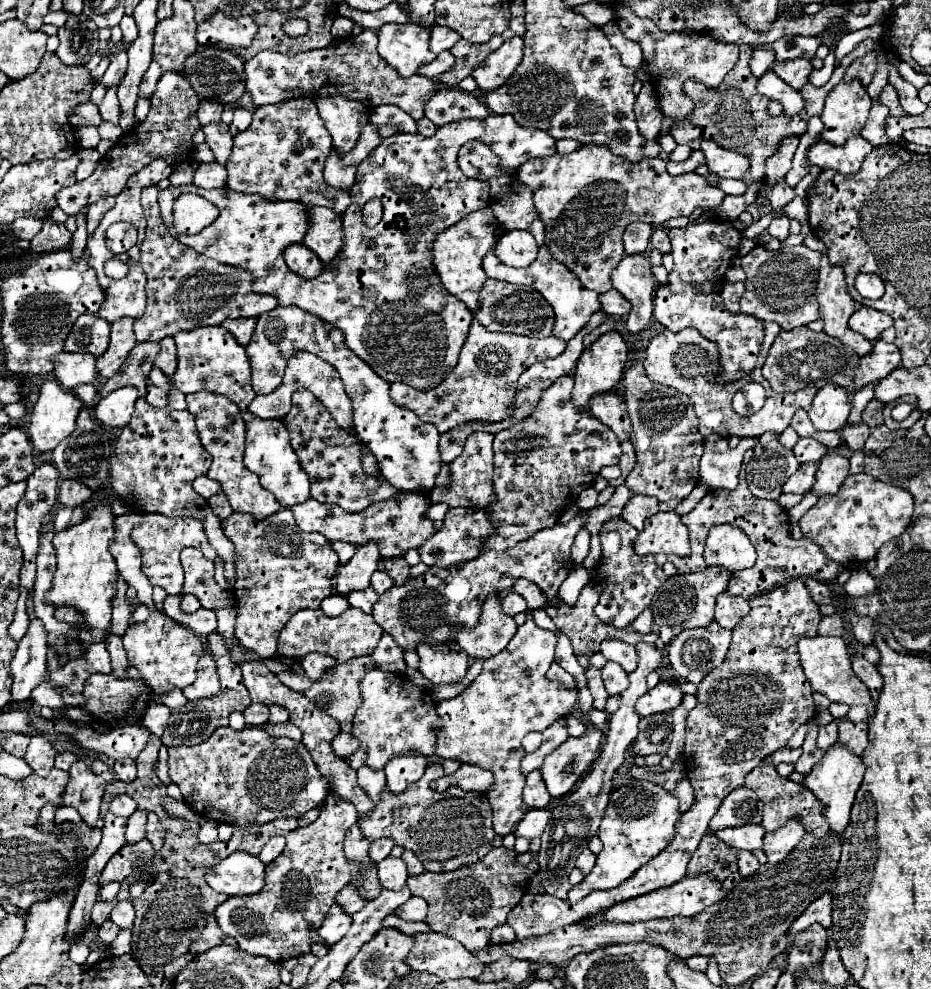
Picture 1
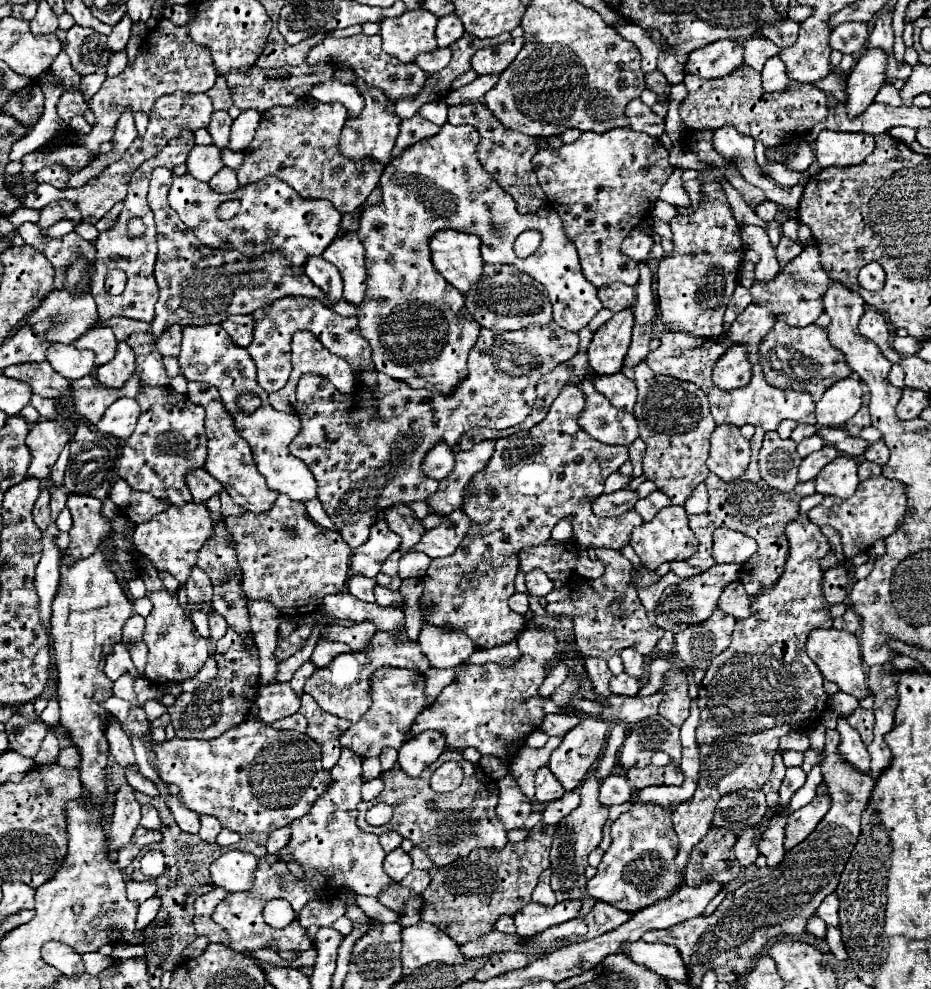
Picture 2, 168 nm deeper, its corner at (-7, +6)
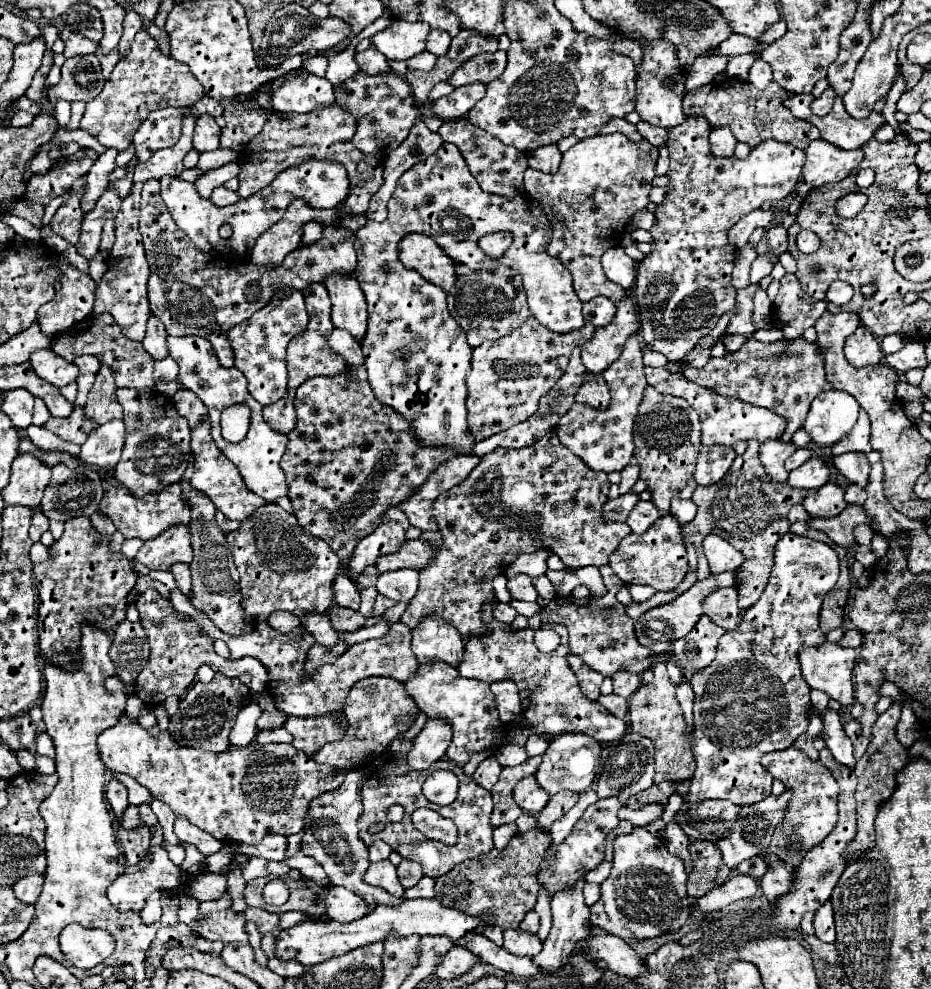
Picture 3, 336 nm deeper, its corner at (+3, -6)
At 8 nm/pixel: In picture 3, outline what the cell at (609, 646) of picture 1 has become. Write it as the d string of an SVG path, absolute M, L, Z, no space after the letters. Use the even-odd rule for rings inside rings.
M616 672L616 674L612 676L612 684L614 684L614 694L618 694L618 696L622 696L622 698L628 698L628 696L632 696L632 694L640 688L642 680L640 680L638 674Z

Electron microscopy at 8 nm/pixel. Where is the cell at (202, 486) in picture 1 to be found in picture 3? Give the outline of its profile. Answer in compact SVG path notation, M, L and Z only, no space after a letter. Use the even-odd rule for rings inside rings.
M178 482L170 484L160 494L150 494L144 498L136 498L122 484L110 486L100 502L100 512L106 514L126 538L140 538L140 540L150 540L154 536L160 536L162 532L166 532L166 528L174 524L190 522L190 506L182 500L182 486Z

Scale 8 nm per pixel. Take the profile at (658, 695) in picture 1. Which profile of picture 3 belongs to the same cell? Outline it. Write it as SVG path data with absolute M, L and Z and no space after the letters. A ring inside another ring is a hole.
M490 604L482 608L482 616L486 616L486 624L490 624L490 636L486 636L486 640L466 640L464 658L462 658L462 664L458 666L460 676L478 678L488 684L512 680L520 692L524 718L542 736L588 734L600 744L618 742L624 736L628 728L624 720L614 718L598 702L586 700L586 696L582 696L578 678L566 662L566 656L570 650L568 650L568 632L564 626L542 622L540 628L550 628L560 634L560 646L554 652L544 654L534 646L534 630L530 626L514 628L510 624L502 624L494 620Z

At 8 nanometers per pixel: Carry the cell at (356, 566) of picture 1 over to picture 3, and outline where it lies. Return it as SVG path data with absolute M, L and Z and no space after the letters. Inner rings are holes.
M388 508L388 512L384 512L384 520L380 520L378 528L362 538L354 550L354 554L350 556L350 570L352 572L362 572L366 566L372 566L378 556L388 554L388 552L396 552L402 544L402 540L406 540L406 530L408 530L408 518L406 514L400 512L400 508Z

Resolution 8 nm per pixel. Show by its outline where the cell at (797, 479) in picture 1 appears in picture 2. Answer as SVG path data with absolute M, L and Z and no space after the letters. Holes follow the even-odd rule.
M824 446L822 450L806 456L798 468L798 482L808 482L818 476L818 472L830 464L838 456L838 450L834 446Z

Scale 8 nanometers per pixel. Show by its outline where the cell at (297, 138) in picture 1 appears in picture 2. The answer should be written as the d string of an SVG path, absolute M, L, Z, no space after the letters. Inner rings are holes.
M304 96L296 104L272 108L262 114L256 136L244 150L244 162L236 170L242 186L276 176L290 184L302 198L326 198L338 212L348 214L360 208L378 186L384 170L376 160L348 160L338 154L340 130L346 122L346 108L338 102L324 104Z

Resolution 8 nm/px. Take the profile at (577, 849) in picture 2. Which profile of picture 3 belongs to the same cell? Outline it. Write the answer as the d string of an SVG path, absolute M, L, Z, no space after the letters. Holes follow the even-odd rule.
M584 878L578 880L578 884L570 890L562 890L562 892L556 892L554 898L552 898L552 918L554 918L554 924L552 924L552 930L550 930L550 936L548 940L544 942L544 948L538 956L534 956L534 964L538 964L538 968L542 972L558 972L558 968L564 968L570 960L570 952L574 952L576 944L580 940L584 940L588 936L588 906L584 904L584 896L582 896L582 886L584 886Z

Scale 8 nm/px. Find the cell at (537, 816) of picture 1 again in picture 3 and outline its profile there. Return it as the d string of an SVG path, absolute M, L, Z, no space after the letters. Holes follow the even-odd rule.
M558 792L558 794L554 794L548 800L546 808L542 808L542 812L538 814L538 828L550 830L552 822L562 818L578 802L578 798L580 798L578 792Z

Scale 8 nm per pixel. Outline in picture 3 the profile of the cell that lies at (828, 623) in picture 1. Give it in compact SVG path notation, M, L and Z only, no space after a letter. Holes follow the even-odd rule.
M848 630L840 644L842 644L844 648L858 648L858 646L862 646L862 632L858 632L858 630Z

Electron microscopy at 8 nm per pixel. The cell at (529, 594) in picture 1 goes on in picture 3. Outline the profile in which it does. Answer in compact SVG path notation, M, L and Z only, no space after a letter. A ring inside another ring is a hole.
M518 574L518 576L510 578L508 580L508 592L510 592L510 596L516 598L516 600L524 600L524 602L536 602L538 594L536 594L536 590L534 590L534 586L532 586L530 580L532 578L526 576L526 574Z

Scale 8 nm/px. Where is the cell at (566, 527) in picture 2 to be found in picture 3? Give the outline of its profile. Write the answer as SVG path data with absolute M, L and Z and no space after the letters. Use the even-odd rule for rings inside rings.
M538 550L534 554L524 554L520 556L514 564L510 564L510 568L506 570L506 576L512 578L516 574L528 574L528 576L540 576L548 570L546 566L546 550Z

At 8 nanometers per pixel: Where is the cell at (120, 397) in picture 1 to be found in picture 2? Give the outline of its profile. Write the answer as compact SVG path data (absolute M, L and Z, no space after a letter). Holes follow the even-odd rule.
M120 398L108 406L108 412L100 418L96 424L96 430L118 436L118 438L128 438L134 432L134 426L140 418L140 406L136 404L134 398Z

